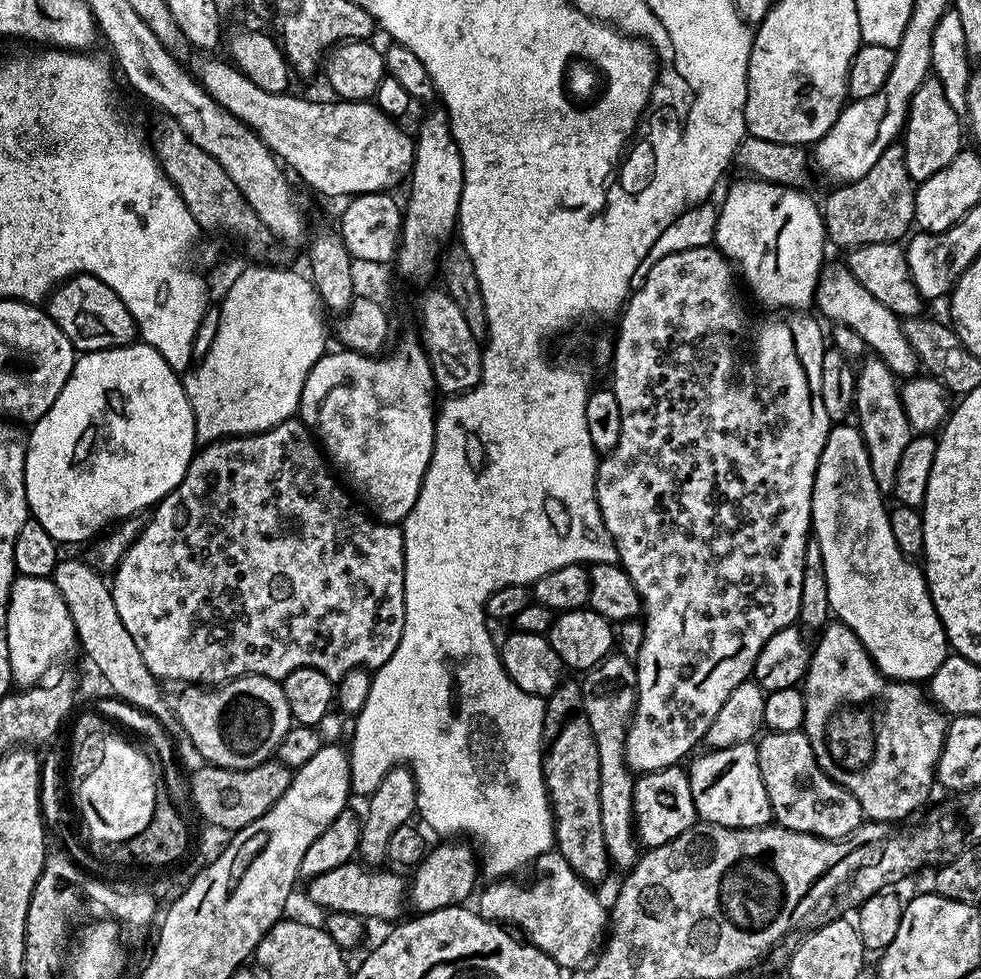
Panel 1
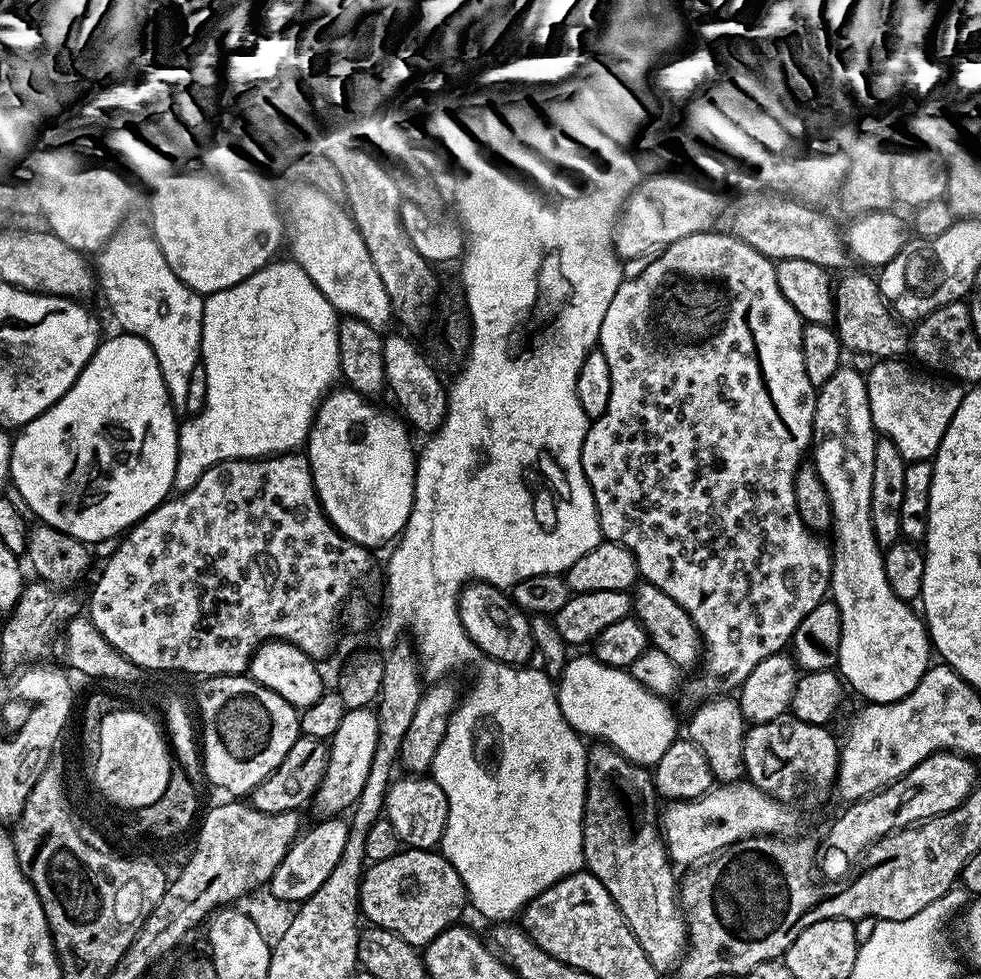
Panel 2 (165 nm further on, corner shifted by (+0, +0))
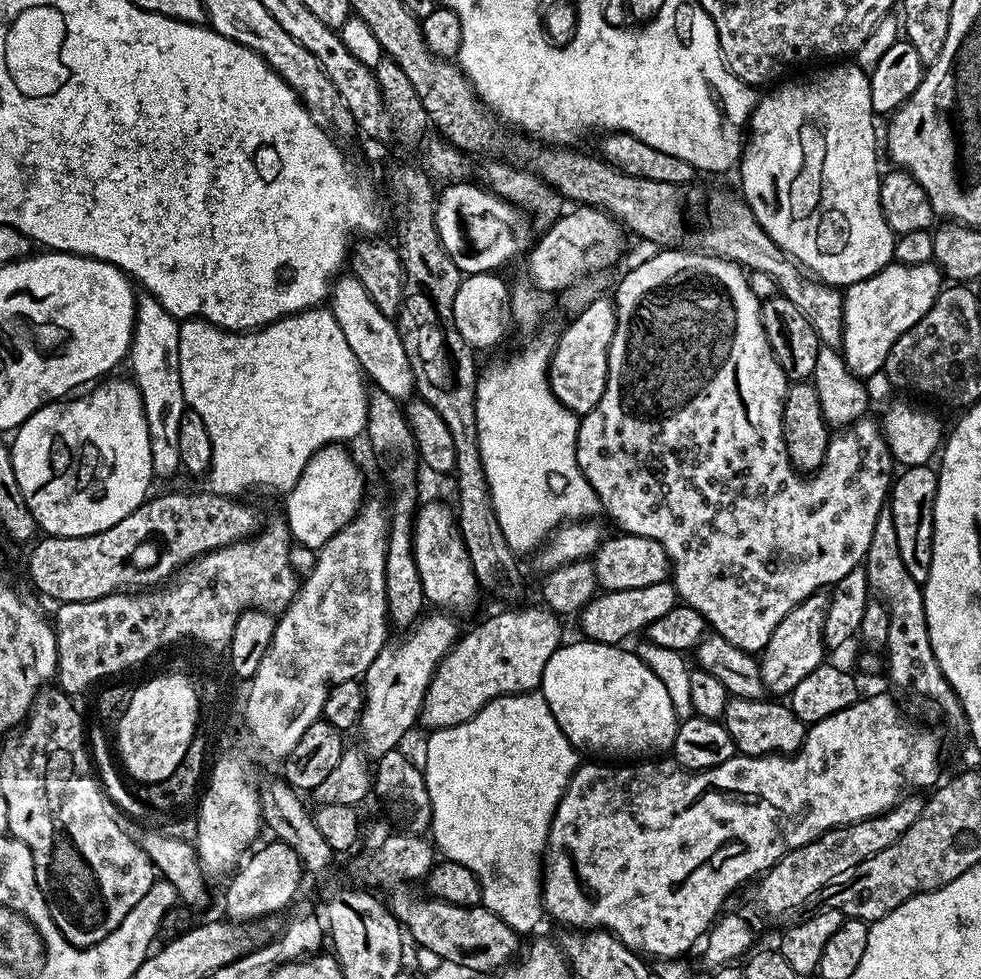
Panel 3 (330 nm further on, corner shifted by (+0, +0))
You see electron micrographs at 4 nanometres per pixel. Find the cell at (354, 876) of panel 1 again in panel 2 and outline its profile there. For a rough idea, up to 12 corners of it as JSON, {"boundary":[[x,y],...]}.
{"boundary":[[405,847],[369,863],[359,911],[418,950],[468,907],[458,870]]}

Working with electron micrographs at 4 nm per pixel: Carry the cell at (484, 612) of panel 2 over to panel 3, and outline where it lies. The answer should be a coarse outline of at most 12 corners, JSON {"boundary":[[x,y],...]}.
{"boundary":[[444,504],[419,505],[412,529],[424,599],[464,612],[482,596]]}

